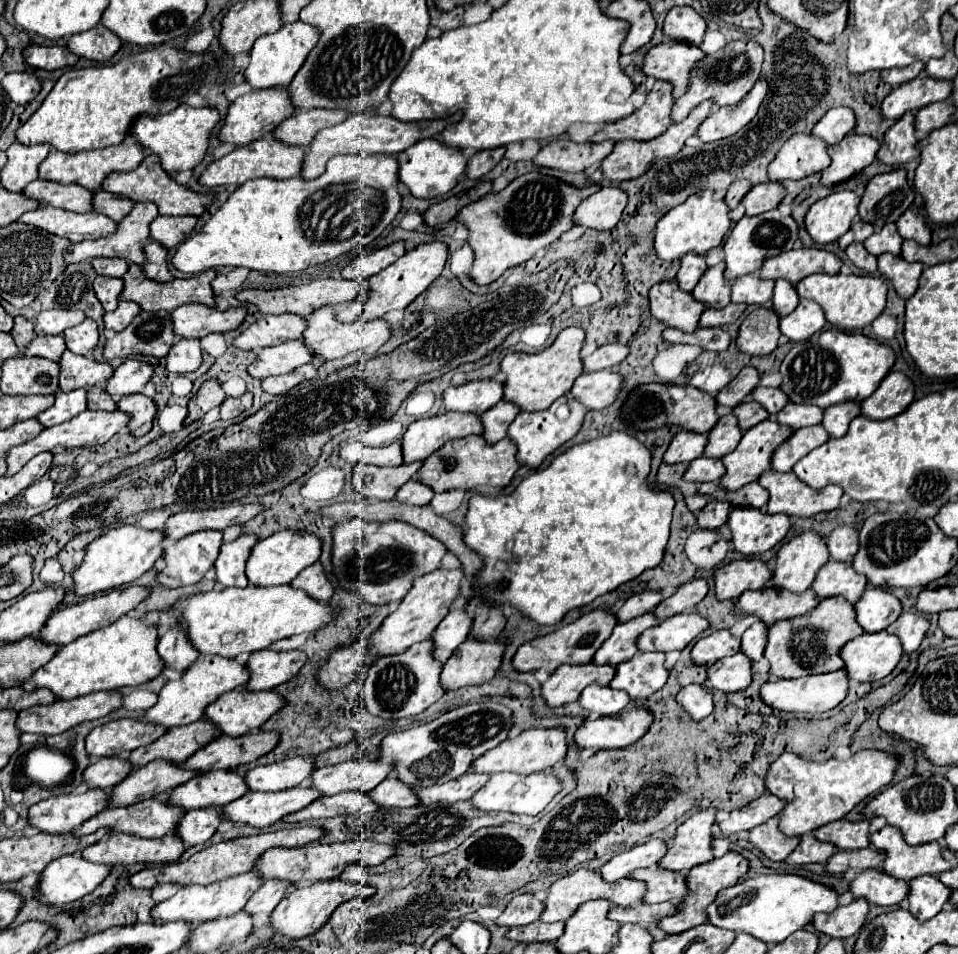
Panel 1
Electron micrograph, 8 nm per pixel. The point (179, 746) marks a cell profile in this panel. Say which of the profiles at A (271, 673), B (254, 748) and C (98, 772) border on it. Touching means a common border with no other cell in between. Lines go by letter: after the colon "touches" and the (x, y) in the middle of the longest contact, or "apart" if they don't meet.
A: apart
B: touches (200, 747)
C: touches (127, 762)

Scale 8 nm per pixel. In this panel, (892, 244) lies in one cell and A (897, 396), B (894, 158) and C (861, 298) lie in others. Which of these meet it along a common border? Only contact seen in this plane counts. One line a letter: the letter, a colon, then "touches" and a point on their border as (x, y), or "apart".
A: apart
B: apart
C: apart

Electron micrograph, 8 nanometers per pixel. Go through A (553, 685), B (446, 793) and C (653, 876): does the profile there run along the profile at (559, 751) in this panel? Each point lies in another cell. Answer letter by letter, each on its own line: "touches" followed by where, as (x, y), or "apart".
A: apart
B: touches (478, 773)
C: apart

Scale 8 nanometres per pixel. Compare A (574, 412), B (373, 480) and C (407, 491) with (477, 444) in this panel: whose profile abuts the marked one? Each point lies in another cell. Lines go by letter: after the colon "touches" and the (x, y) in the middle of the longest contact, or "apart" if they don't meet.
A: touches (515, 449)
B: touches (418, 470)
C: touches (425, 484)

